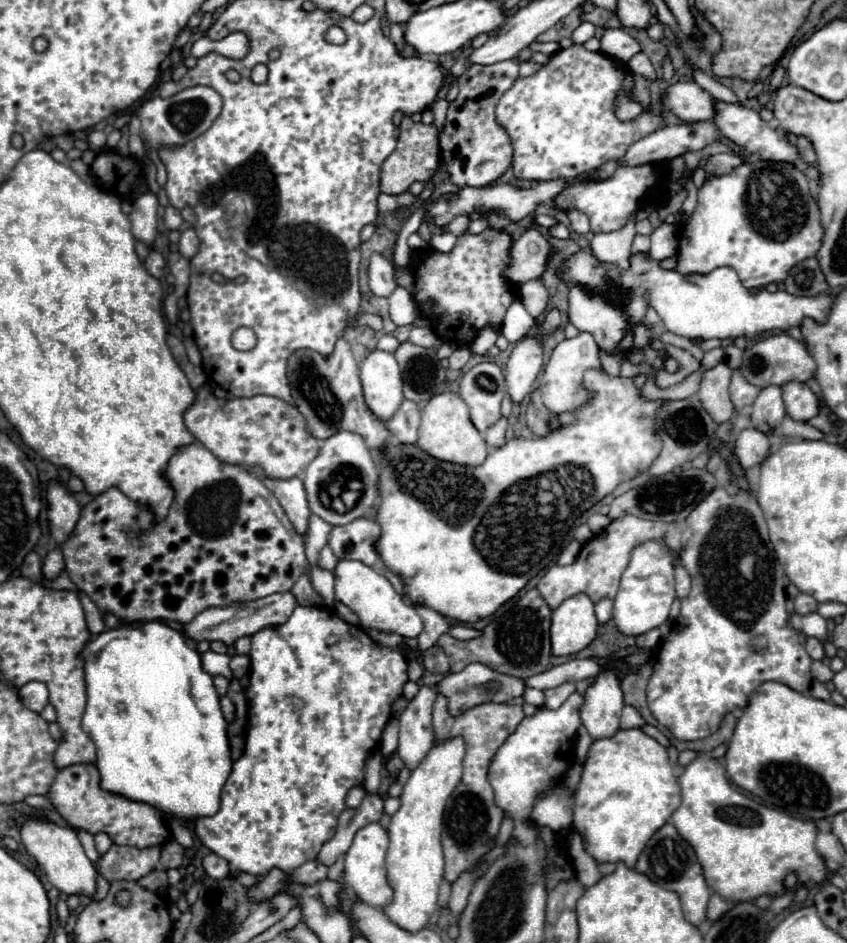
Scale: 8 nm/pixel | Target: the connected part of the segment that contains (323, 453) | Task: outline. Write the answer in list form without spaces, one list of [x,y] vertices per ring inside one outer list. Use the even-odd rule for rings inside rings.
[[[336,432],[336,436],[330,436],[328,440],[324,440],[318,456],[308,464],[308,470],[306,470],[306,478],[304,478],[304,486],[306,486],[306,494],[308,494],[308,506],[314,514],[318,514],[322,520],[334,524],[334,526],[340,526],[340,524],[348,524],[356,518],[360,518],[364,514],[366,508],[370,508],[376,498],[378,498],[378,468],[372,460],[372,454],[368,450],[368,446],[364,444],[364,438],[356,432]],[[336,476],[344,476],[348,480],[360,480],[364,484],[362,488],[362,496],[358,498],[358,502],[354,504],[352,510],[346,510],[344,514],[338,514],[336,510],[330,508],[330,502],[322,502],[320,498],[320,490],[324,486],[324,482],[330,482],[334,480]]]

